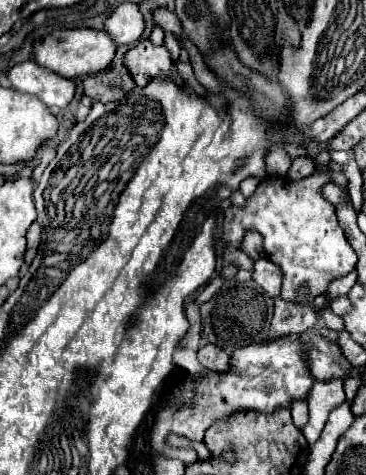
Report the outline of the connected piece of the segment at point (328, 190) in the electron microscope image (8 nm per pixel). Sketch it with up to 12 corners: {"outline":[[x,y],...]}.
{"outline":[[331,184],[321,188],[327,202],[343,202],[341,188]]}

